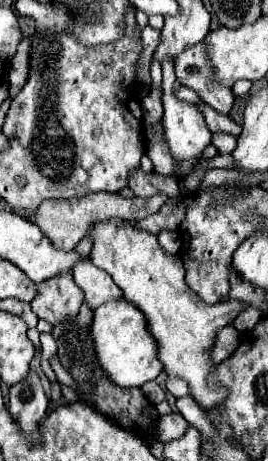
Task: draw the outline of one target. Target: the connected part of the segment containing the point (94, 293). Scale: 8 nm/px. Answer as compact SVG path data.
M91 259L77 261L77 267L73 267L73 279L85 291L85 301L91 309L97 309L105 301L123 297L123 291L113 283L109 273L95 267Z

